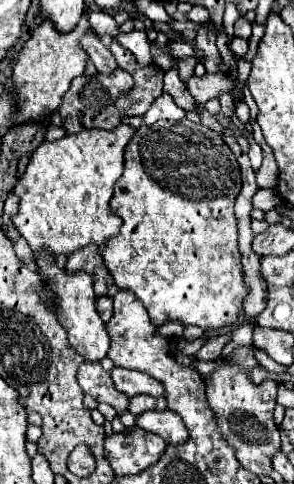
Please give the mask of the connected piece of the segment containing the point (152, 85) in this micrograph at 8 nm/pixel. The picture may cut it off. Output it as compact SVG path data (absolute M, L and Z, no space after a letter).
M112 40L108 48L116 56L118 66L128 70L136 82L134 90L124 94L118 100L116 108L124 110L128 116L142 116L152 106L152 102L162 94L164 70L158 66L146 66L146 68L138 66L134 56L126 48L122 48L116 40Z

